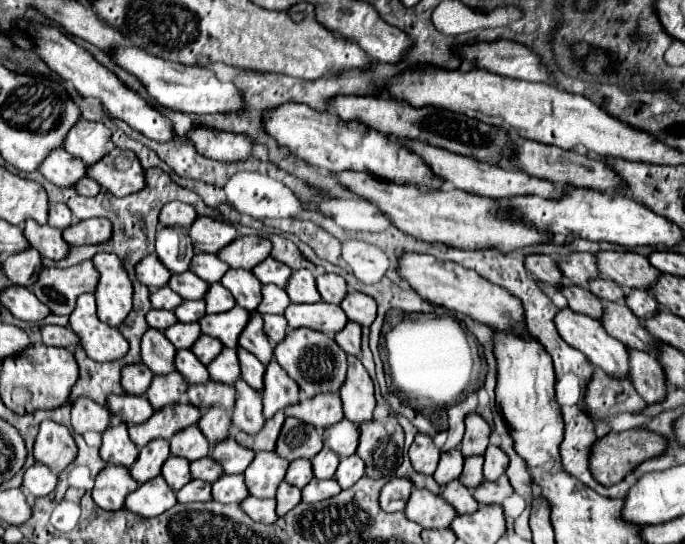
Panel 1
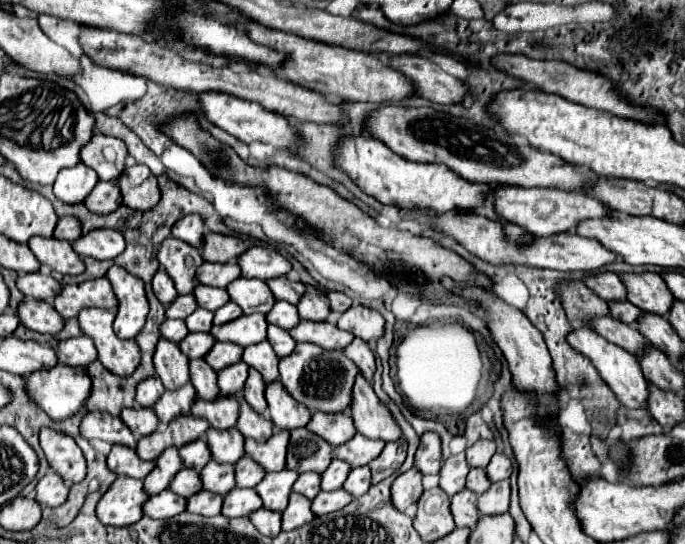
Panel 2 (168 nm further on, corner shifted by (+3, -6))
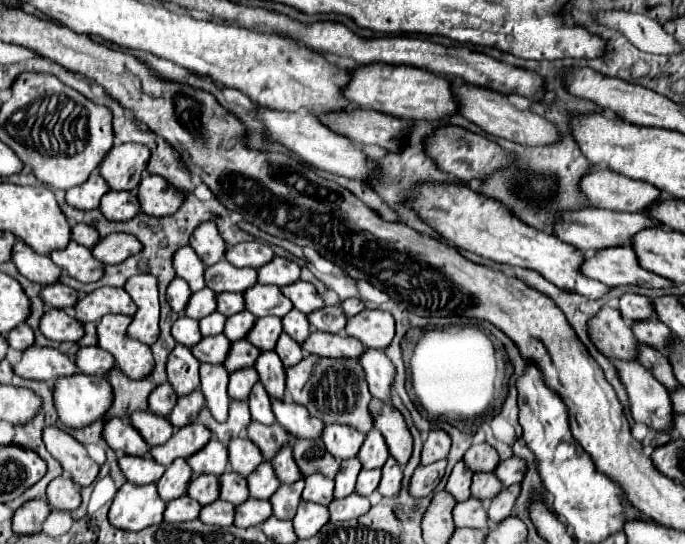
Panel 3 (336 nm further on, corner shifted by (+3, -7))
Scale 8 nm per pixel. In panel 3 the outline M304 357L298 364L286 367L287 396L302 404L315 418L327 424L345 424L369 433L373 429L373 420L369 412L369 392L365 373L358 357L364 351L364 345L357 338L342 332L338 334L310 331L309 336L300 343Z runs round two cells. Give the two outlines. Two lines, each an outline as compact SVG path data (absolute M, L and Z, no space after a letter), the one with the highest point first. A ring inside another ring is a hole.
M310 331L309 336L300 343L304 353L333 358L356 358L364 351L364 345L357 338L342 332L338 334Z
M306 353L298 364L286 367L287 396L302 404L315 418L327 424L345 424L369 433L373 420L369 412L369 392L365 373L356 358L333 358Z

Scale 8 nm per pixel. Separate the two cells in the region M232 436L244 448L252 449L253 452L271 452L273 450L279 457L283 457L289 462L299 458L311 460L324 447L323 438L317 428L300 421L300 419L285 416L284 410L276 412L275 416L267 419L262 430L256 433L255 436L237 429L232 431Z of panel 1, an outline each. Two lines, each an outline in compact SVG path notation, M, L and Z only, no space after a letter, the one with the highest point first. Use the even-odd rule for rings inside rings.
M281 410L276 412L271 419L267 419L262 430L255 436L237 429L232 431L232 436L238 444L244 446L244 448L252 449L253 452L271 452L276 446L284 421L285 413L284 410Z
M285 416L283 428L273 451L292 462L299 458L313 459L324 447L320 431L300 419Z

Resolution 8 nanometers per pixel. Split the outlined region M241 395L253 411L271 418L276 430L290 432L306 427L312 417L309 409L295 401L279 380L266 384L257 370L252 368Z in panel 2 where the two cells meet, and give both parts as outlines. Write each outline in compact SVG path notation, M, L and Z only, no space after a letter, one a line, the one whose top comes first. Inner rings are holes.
M250 368L241 395L247 404L259 415L267 416L268 404L265 397L266 383L257 370Z
M279 380L266 384L265 397L268 404L267 417L271 418L276 430L286 430L290 432L298 428L306 427L307 424L309 424L312 413L309 412L309 409L307 409L305 405L295 401Z

